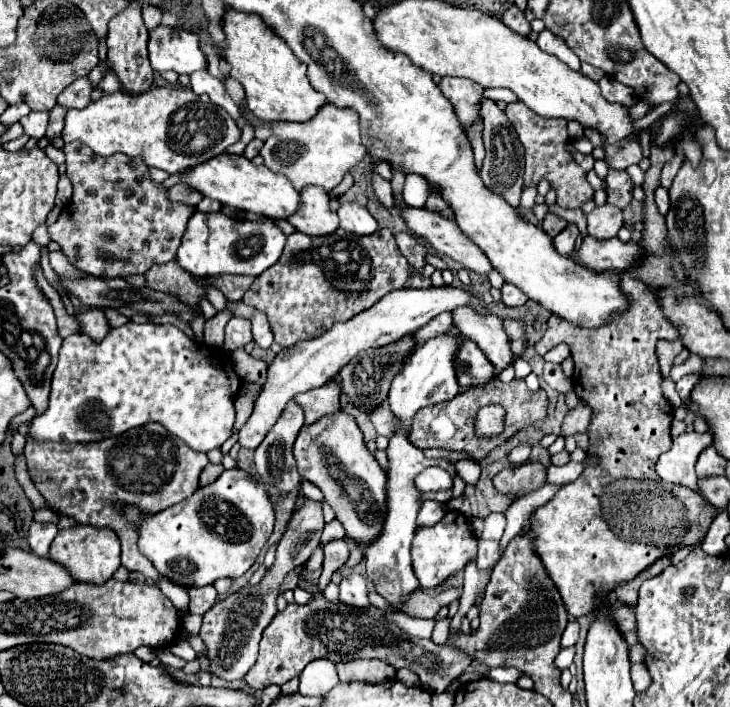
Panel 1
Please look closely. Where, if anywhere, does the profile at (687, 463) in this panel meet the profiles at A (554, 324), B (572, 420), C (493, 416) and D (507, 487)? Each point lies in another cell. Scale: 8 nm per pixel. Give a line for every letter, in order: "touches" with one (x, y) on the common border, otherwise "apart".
A: touches (669, 481)
B: apart
C: apart
D: apart

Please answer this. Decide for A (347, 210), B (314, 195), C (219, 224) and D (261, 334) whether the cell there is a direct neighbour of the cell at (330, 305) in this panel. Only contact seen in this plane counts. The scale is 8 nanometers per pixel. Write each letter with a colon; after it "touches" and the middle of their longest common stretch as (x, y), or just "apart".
A: touches (355, 233)
B: touches (316, 236)
C: touches (276, 261)
D: touches (266, 316)

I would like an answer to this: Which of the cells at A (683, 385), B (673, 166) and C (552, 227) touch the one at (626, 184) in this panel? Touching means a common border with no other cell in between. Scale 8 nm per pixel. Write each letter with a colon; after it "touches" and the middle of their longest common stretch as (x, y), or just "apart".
A: apart
B: apart
C: apart

